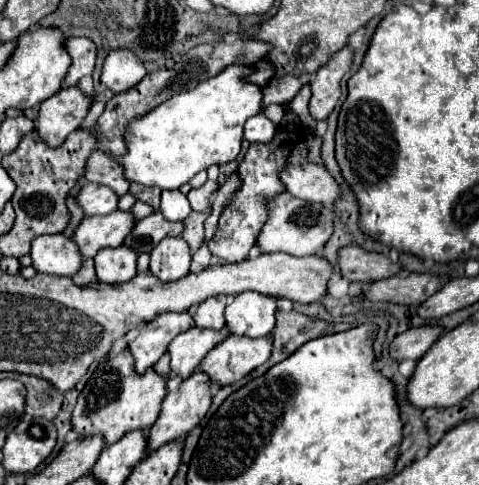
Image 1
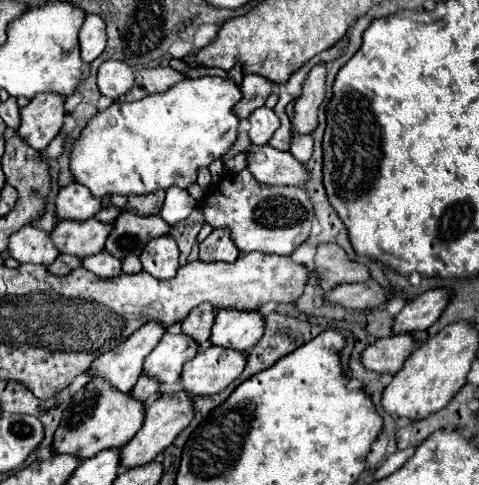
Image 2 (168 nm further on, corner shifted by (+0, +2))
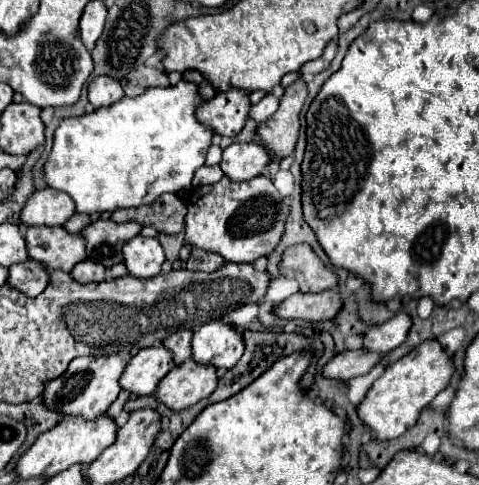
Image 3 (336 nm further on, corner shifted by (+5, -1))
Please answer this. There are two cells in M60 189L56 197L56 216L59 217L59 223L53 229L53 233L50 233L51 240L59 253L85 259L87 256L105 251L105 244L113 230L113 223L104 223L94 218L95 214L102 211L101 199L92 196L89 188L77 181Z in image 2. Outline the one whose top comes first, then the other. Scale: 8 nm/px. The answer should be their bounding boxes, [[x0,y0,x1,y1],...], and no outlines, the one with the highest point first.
[[56,181,102,220],[50,217,113,259]]

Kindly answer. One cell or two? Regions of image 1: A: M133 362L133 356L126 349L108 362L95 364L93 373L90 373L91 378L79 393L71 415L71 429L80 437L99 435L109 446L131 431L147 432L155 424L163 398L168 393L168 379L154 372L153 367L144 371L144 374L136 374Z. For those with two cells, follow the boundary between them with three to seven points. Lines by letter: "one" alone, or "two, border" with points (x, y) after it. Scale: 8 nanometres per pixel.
A: one

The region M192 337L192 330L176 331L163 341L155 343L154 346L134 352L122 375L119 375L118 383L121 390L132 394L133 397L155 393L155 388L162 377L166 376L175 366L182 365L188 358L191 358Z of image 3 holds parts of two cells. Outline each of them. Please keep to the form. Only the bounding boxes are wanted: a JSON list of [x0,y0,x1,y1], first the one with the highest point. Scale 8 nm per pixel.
[[161,330,192,366],[118,342,175,397]]

